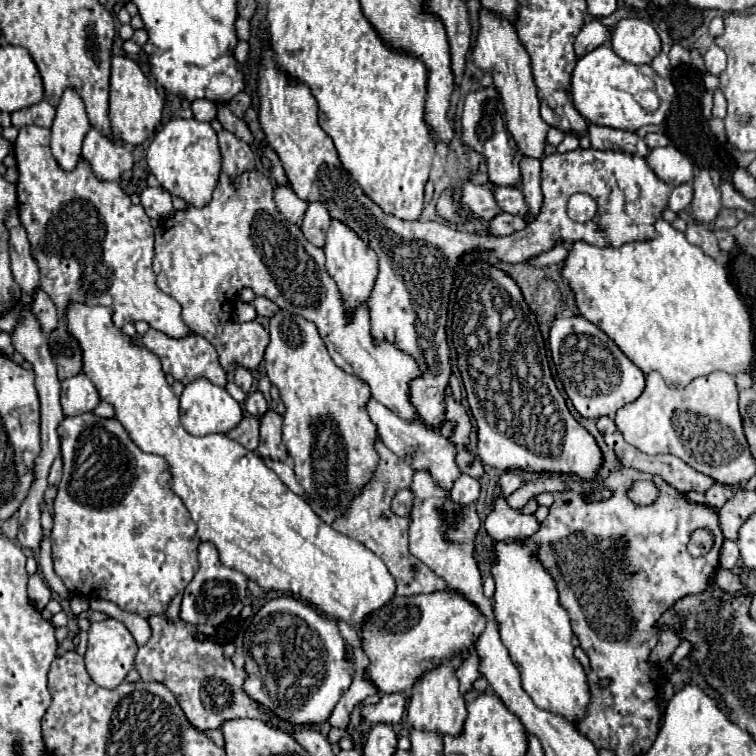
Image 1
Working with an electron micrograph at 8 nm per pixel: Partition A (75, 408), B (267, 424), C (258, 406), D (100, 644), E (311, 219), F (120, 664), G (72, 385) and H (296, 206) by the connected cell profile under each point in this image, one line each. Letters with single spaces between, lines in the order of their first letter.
A G
B
C
D F
E
H

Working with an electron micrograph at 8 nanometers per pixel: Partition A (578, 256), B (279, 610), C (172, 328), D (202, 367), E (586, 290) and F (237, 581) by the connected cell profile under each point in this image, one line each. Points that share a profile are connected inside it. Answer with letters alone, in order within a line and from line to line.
A E
B
C
D
F

